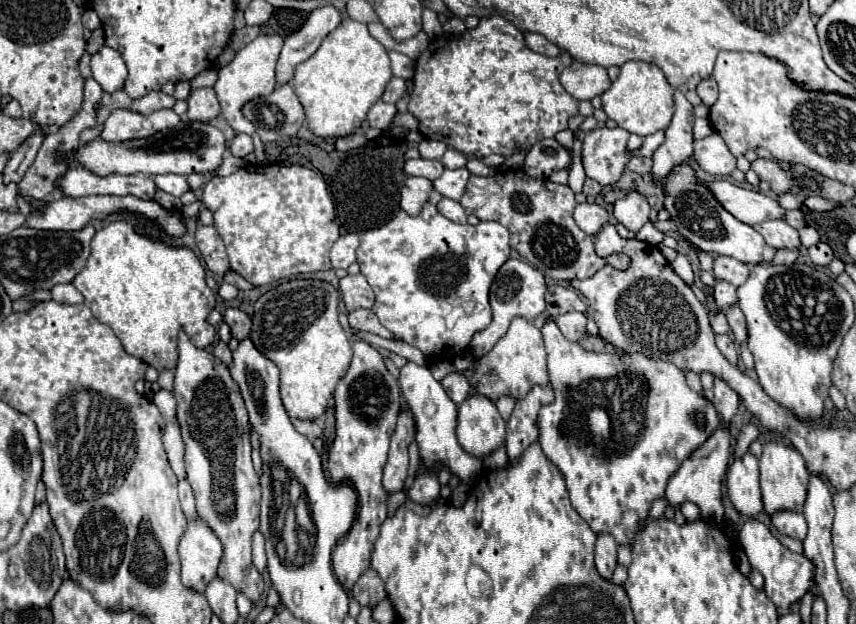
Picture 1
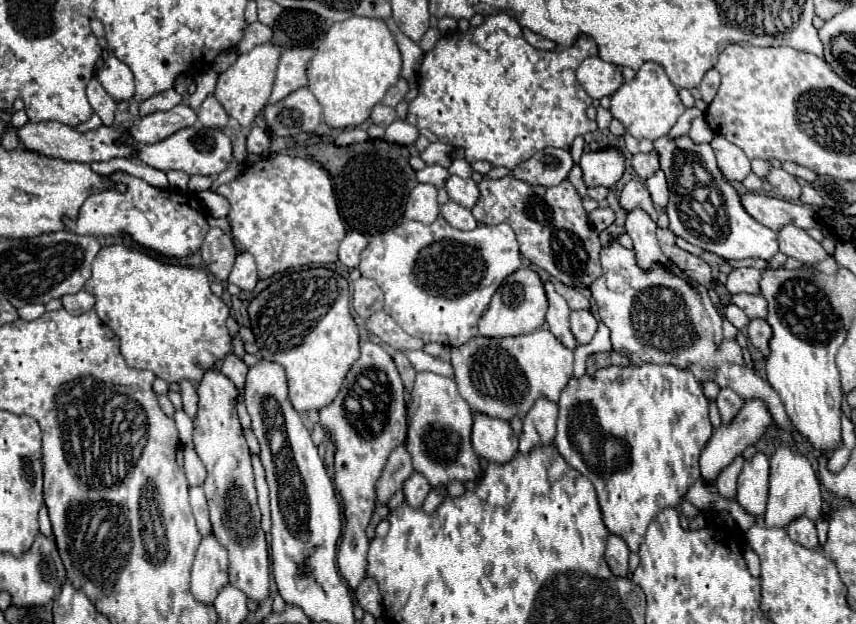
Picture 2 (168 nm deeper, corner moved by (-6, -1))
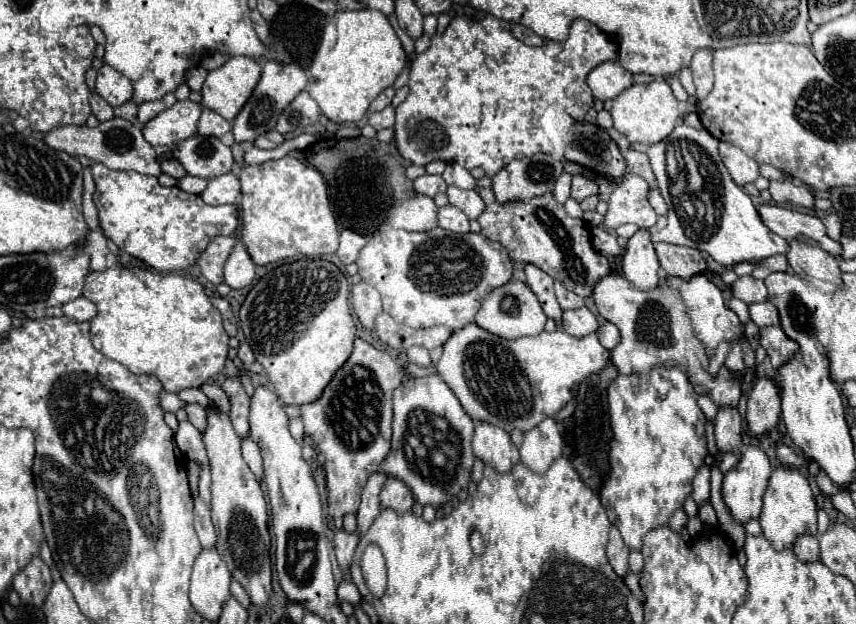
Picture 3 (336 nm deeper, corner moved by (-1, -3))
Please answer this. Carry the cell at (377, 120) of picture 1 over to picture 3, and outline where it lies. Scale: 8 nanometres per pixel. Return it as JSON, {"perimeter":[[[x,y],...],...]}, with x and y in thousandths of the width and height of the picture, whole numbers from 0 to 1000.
{"perimeter":[[[450,171],[447,178],[440,181],[431,181],[431,200],[436,207],[450,207],[450,204],[459,204],[461,197],[461,175],[459,171]]]}

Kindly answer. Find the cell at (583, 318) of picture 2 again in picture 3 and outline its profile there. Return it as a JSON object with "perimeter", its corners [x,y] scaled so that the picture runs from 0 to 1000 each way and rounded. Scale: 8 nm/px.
{"perimeter":[[[686,492],[658,502],[658,527],[669,540],[683,540],[686,534],[695,534],[697,524],[697,511]]]}

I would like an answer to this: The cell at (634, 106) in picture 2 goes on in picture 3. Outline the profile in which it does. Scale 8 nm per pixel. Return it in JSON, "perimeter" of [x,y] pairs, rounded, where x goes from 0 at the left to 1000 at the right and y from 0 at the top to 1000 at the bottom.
{"perimeter":[[[768,123],[765,130],[761,130],[756,136],[742,133],[735,143],[730,143],[725,152],[721,152],[716,159],[714,184],[716,184],[716,204],[723,213],[728,213],[735,229],[746,226],[746,229],[763,232],[763,229],[770,229],[772,223],[777,223],[789,207],[789,197],[793,191],[793,162],[786,155],[779,130]]]}

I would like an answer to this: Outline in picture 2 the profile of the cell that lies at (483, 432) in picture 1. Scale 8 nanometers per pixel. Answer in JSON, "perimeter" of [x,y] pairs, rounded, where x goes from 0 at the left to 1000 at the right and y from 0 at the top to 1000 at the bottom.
{"perimeter":[[[563,662],[554,665],[551,713],[558,732],[589,745],[605,726],[605,704],[593,675],[577,671]]]}

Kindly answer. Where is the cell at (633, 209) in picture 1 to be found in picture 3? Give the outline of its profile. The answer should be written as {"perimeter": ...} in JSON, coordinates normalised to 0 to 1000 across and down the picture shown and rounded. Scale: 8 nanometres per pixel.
{"perimeter":[[[746,367],[732,386],[728,438],[744,463],[763,463],[770,450],[770,415],[758,380],[758,367]]]}

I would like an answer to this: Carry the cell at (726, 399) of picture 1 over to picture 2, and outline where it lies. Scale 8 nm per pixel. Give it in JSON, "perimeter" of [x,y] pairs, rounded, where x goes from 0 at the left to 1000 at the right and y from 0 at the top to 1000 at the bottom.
{"perimeter":[[[841,623],[841,633],[836,639],[836,649],[841,655],[843,678],[850,681],[860,668],[860,662],[864,659],[864,652],[869,649],[869,639],[864,633],[860,633],[855,623]]]}

